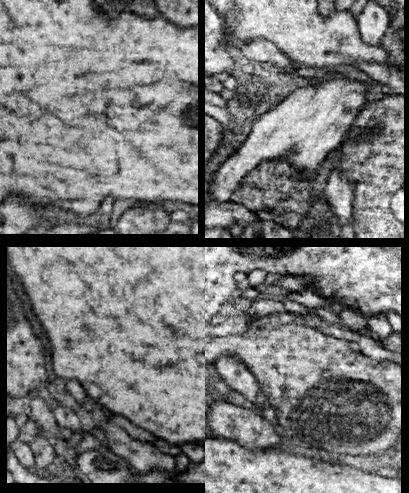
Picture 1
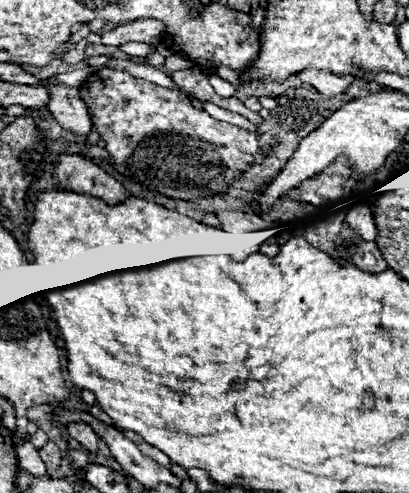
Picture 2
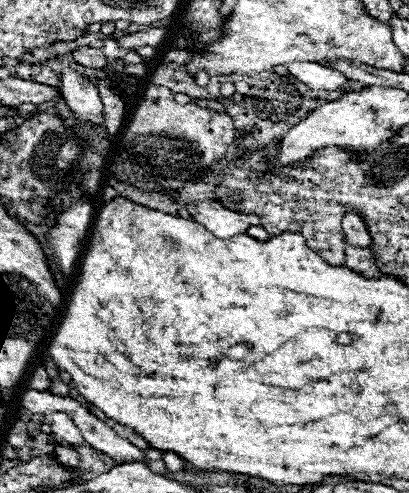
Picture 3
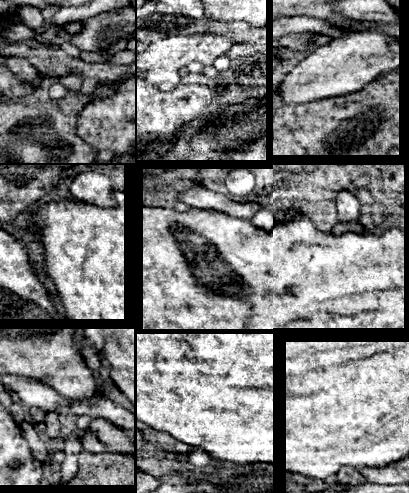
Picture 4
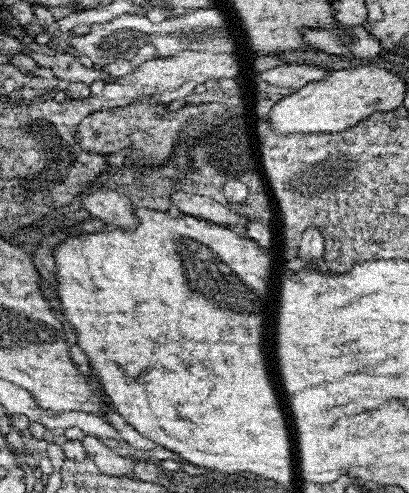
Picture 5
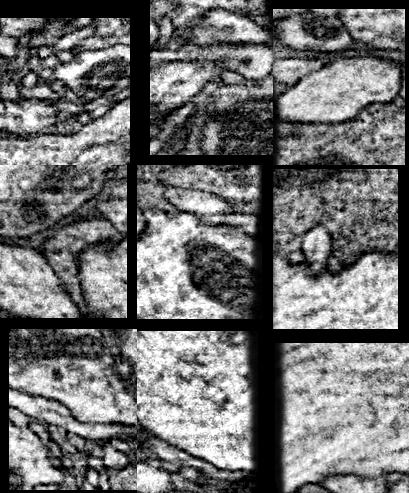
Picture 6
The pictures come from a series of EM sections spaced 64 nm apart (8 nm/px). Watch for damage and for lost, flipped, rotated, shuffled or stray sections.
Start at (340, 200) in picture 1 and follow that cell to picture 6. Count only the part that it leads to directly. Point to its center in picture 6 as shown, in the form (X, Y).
(317, 245)

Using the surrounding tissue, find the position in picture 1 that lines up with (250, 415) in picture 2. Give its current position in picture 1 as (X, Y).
(17, 137)

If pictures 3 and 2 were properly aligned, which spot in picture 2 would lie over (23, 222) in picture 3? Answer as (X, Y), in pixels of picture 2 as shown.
(11, 226)

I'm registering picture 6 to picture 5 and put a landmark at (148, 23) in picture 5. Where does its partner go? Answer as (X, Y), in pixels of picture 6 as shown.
(159, 23)

